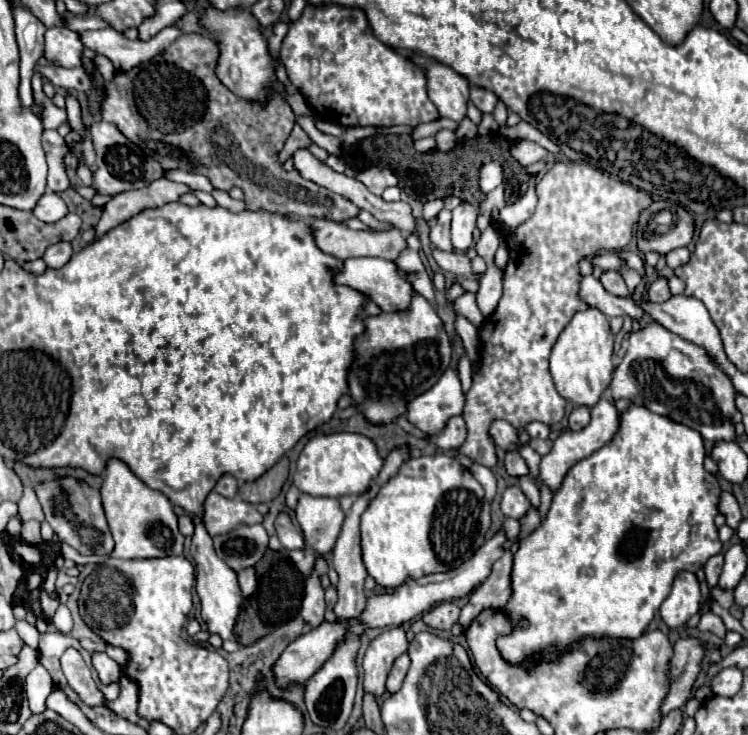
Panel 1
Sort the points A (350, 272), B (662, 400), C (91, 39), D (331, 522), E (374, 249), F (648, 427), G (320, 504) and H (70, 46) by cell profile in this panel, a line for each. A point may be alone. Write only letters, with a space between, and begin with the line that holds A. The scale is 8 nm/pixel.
A
B
C
D G
E
F
H

